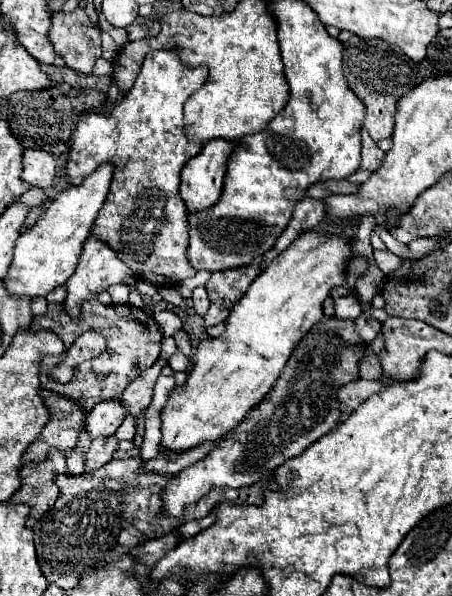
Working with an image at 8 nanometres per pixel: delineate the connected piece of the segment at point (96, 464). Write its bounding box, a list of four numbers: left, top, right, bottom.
[86,436,118,472]

